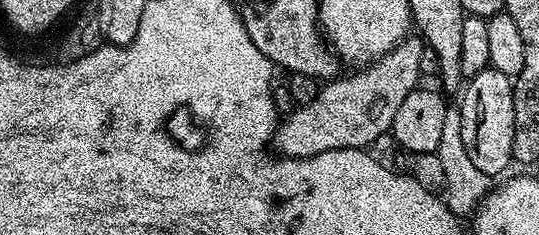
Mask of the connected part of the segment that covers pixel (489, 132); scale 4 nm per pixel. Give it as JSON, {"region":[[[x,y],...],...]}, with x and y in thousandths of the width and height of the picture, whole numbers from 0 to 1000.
{"region":[[[917,289],[896,294],[866,332],[859,366],[861,417],[850,434],[853,472],[853,617],[868,664],[866,698],[878,719],[894,728],[907,762],[952,698],[950,630],[954,626],[954,345],[931,319]]]}

